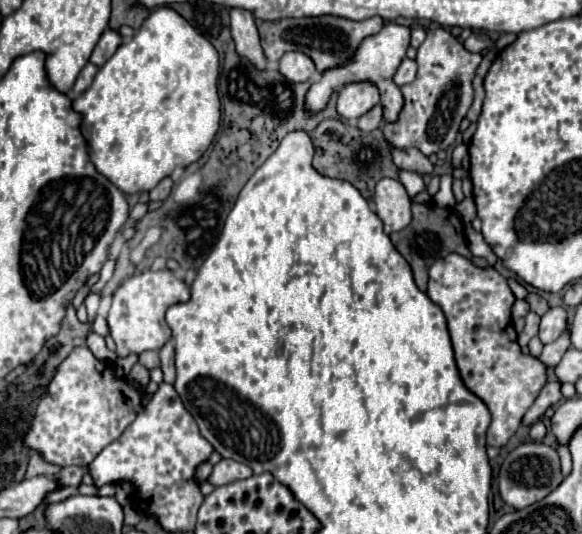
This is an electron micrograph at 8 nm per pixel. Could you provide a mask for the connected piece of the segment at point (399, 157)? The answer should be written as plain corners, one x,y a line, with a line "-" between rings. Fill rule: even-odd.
408,148
408,150
392,150
394,156
394,164
400,170
410,170
416,174
432,174
434,166
432,162
416,148

